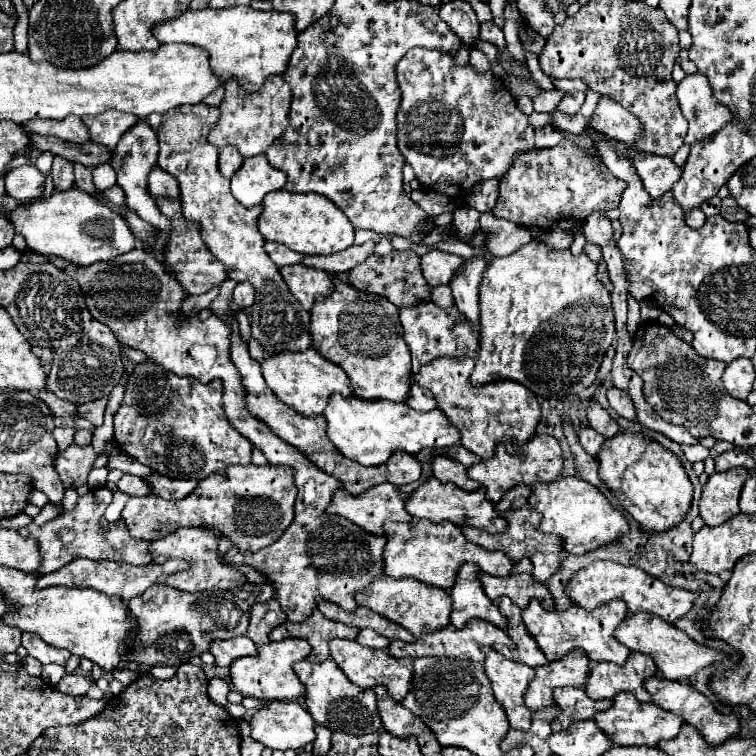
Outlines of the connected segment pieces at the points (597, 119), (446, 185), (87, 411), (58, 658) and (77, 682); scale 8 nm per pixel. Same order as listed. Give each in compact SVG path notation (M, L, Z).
M607 95L599 97L589 125L601 135L607 135L611 139L621 139L627 145L639 141L643 133L637 117L625 111L617 101L609 99Z
M415 47L399 61L397 81L403 93L403 101L397 113L399 151L413 167L421 187L455 197L469 191L479 181L505 175L517 153L531 151L533 127L529 125L527 115L519 111L509 89L491 71L479 75L473 71L473 67L457 67L449 53Z
M97 399L97 401L89 401L77 407L79 417L87 419L93 423L93 427L101 427L103 425L103 413L107 407L107 399Z
M23 633L21 645L27 649L27 653L29 653L33 659L41 661L43 665L47 665L47 663L65 665L65 663L67 663L67 659L71 657L71 653L69 653L69 651L49 647L41 637L37 637L37 635L33 635L33 633Z
M69 673L59 681L59 685L55 689L61 693L69 693L69 695L85 695L89 687L91 687L91 681L87 677L79 675L79 673Z

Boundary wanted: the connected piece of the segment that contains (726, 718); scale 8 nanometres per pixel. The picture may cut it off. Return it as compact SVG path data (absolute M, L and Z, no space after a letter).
M651 677L643 683L643 687L651 693L653 697L653 703L665 711L671 711L675 715L681 715L685 723L697 727L697 731L701 731L701 737L707 741L707 743L723 743L727 741L729 737L737 735L739 733L739 719L735 715L723 715L719 713L711 701L701 695L699 691L695 691L689 683L679 683L679 681L669 681L669 679L663 679L663 677Z

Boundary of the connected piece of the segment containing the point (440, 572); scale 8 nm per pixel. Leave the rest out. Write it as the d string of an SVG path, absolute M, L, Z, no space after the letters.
M389 521L385 523L385 573L389 577L395 579L417 579L421 583L429 583L433 587L441 587L441 589L449 589L455 583L455 571L457 567L461 567L461 563L465 561L473 561L477 563L477 567L489 575L509 575L511 573L511 565L513 561L501 553L501 551L485 551L483 547L477 547L473 543L469 543L463 533L461 527L457 527L455 523L429 523L429 521L411 521L411 523L395 523Z

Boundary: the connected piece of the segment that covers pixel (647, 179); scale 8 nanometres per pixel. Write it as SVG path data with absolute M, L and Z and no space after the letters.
M629 149L629 157L633 159L633 165L653 199L661 199L661 195L671 191L671 187L681 177L681 167L677 167L671 157L643 155L633 149Z

